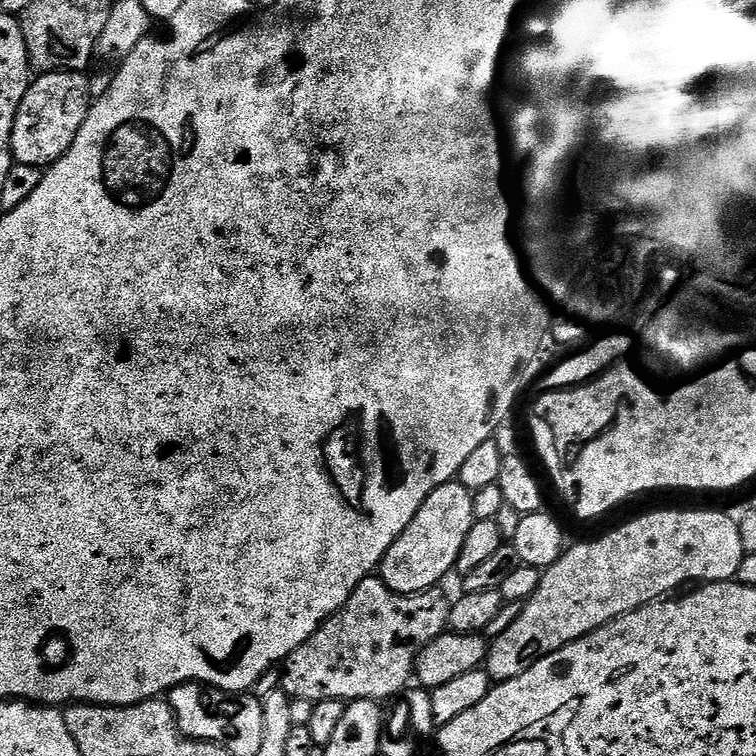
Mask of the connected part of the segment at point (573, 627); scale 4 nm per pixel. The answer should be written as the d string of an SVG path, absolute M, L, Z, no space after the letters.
M648 512L645 516L640 516L637 520L632 520L629 524L624 524L621 528L616 528L613 532L605 534L601 540L588 540L585 544L576 544L569 547L558 558L558 562L554 562L554 566L543 569L540 577L540 585L538 590L534 590L534 594L529 600L524 601L521 613L518 618L514 619L513 624L500 637L493 639L488 645L488 658L486 661L486 671L493 681L509 680L510 678L518 678L518 674L522 674L526 670L530 670L530 666L534 666L534 662L538 662L542 658L546 658L550 654L554 654L558 650L562 650L562 646L566 646L570 642L574 642L578 638L582 638L586 634L590 634L594 630L598 630L602 625L616 620L619 616L625 616L628 612L638 610L644 604L652 604L655 600L663 600L675 588L680 588L683 584L688 584L691 580L700 580L696 582L728 582L733 579L738 570L738 566L744 561L746 553L742 546L742 534L740 533L740 525L735 519L731 520L724 512Z

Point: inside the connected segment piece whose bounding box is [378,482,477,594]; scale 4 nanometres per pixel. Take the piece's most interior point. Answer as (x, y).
(428, 548)

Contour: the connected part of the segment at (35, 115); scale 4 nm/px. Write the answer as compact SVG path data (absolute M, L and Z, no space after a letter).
M45 72L29 83L12 127L12 158L17 164L48 166L72 145L90 107L90 84L84 72Z

